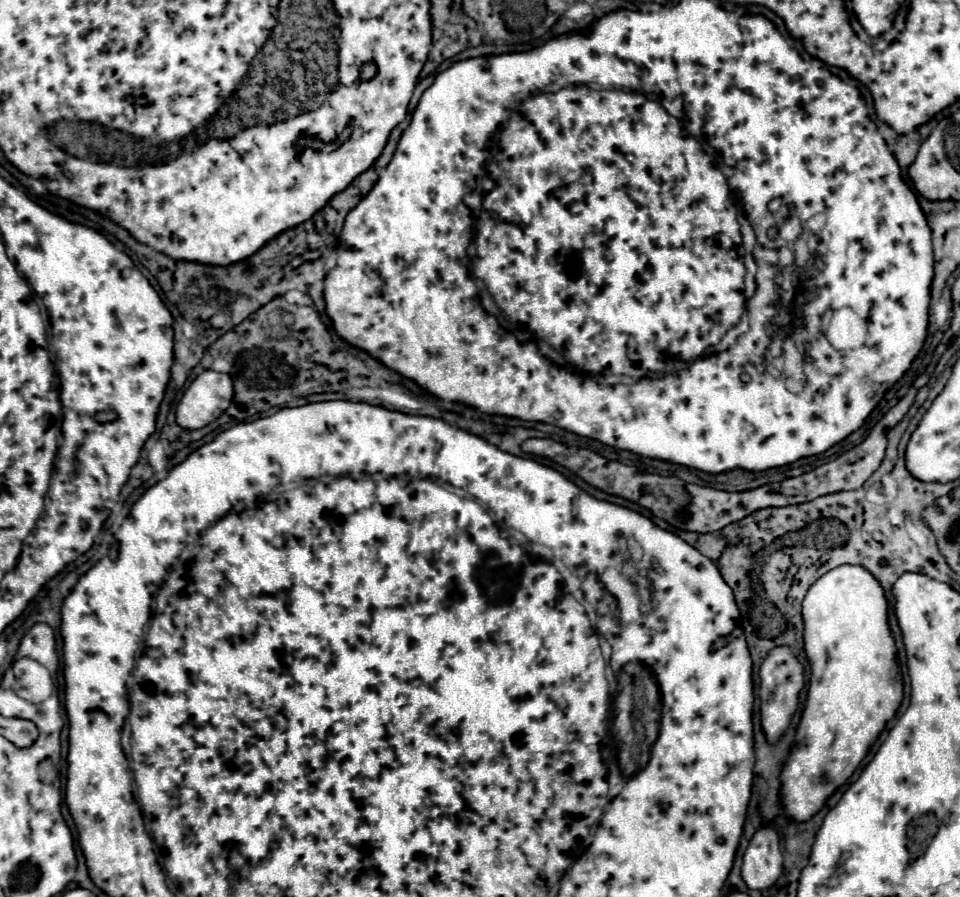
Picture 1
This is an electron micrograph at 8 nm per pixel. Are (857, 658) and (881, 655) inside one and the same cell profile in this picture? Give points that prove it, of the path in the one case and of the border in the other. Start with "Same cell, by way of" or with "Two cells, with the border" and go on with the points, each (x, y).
Same cell, by way of (881, 651)

